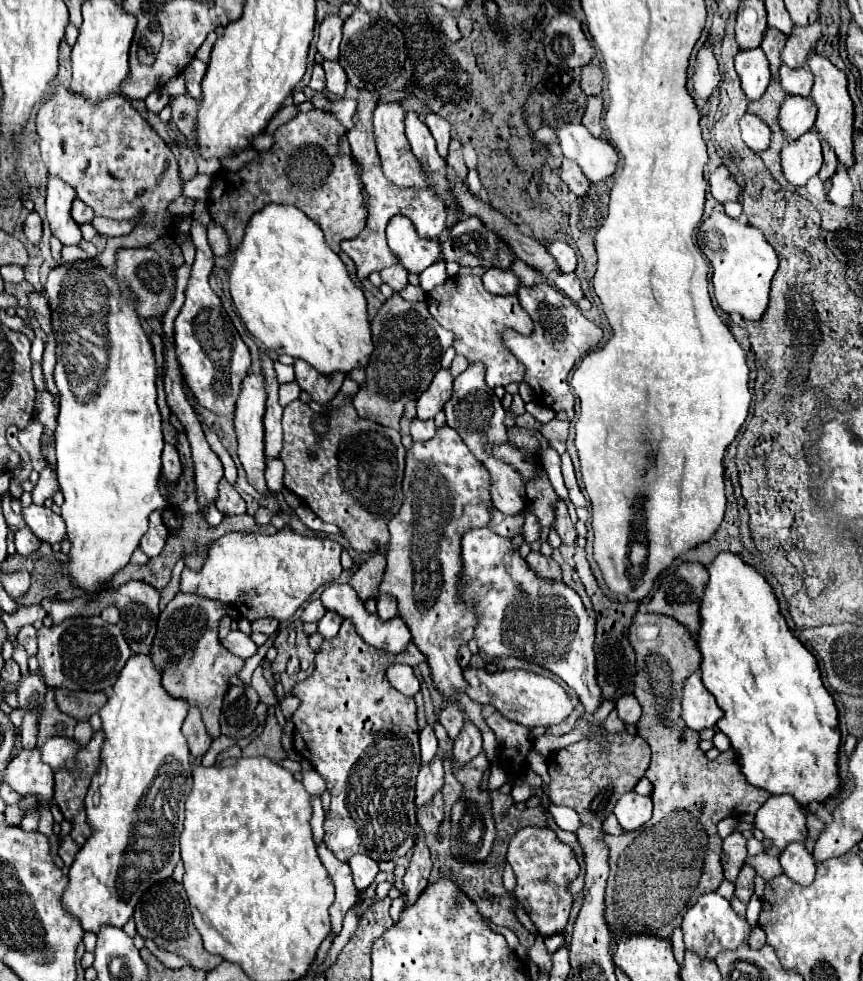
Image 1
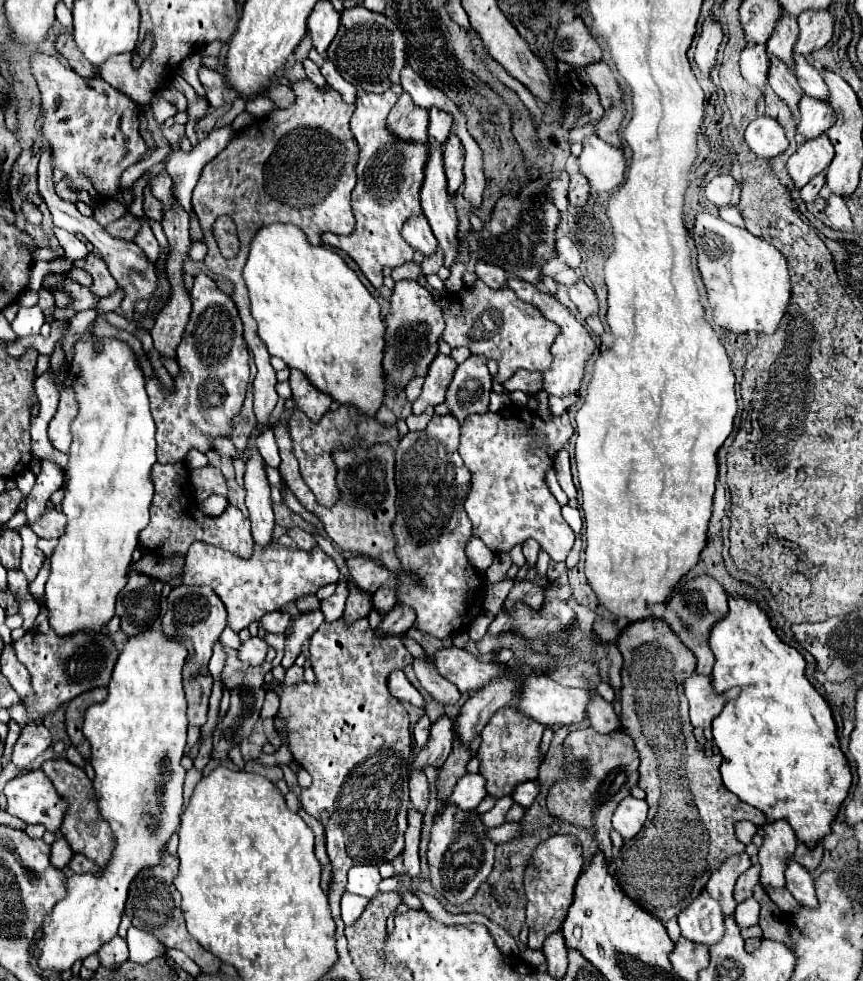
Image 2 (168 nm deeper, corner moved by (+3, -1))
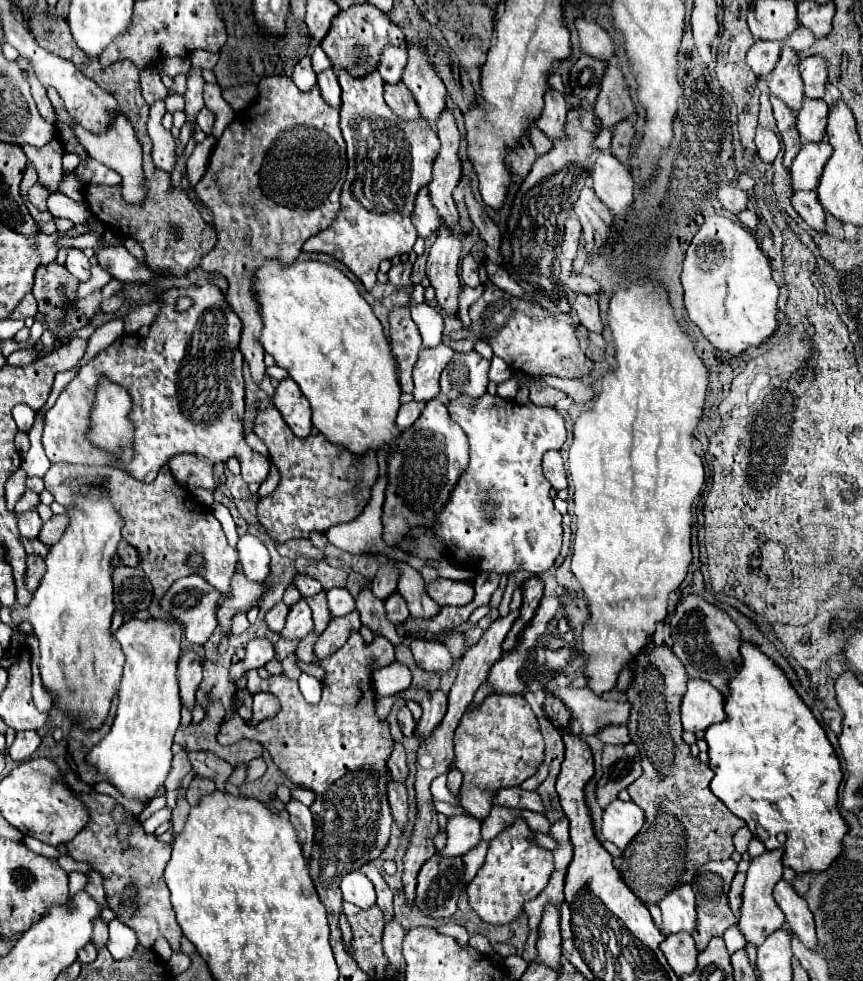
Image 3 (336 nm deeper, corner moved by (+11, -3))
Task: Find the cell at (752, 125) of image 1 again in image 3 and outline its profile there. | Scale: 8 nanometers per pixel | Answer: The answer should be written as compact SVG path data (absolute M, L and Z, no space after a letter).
M757 127L755 145L757 145L757 155L763 163L773 163L773 159L777 157L777 153L781 149L781 141L779 141L777 133L771 129L765 129L765 127Z

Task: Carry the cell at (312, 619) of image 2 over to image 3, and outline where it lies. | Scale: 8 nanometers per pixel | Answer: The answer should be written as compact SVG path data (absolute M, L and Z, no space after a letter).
M301 599L299 603L295 603L295 605L289 609L287 623L285 623L283 631L279 633L279 637L285 637L285 639L301 639L301 637L305 637L311 629L313 629L311 609L309 609L309 605L305 603L305 599Z

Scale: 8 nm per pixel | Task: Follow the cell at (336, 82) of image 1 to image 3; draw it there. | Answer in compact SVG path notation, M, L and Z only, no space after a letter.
M333 69L321 71L321 73L317 75L317 85L319 85L319 89L321 89L323 99L325 99L331 107L339 109L339 107L341 107L341 87L339 87L339 81L337 81L337 75L333 73Z

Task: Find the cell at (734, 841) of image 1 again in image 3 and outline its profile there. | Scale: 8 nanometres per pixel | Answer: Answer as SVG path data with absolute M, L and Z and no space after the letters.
M733 859L709 861L709 863L701 865L701 869L697 869L697 873L691 881L691 887L697 895L697 929L693 931L693 939L695 939L699 951L703 951L707 947L711 937L723 935L723 931L735 923L735 917L727 905L727 891L729 891L729 885L731 885L731 879L735 873L737 873L737 863Z

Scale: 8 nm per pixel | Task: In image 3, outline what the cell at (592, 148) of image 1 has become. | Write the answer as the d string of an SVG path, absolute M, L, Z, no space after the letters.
M609 153L595 155L591 165L595 195L615 213L621 215L633 201L633 179L631 173Z

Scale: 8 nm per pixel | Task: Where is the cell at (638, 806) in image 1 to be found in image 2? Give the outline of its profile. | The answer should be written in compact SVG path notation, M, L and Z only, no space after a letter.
M631 795L625 797L613 813L613 829L623 839L633 839L647 819L647 809L649 807L643 799L635 799Z

